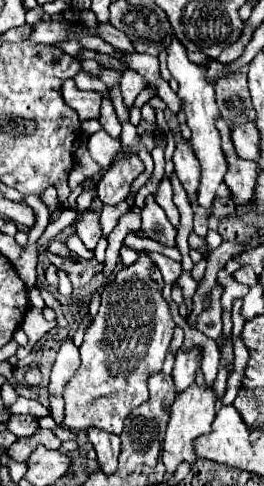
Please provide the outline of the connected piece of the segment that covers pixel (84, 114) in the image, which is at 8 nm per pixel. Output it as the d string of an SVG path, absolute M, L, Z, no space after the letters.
M70 78L64 81L60 93L62 93L62 99L66 101L66 105L72 107L78 113L80 121L88 121L88 119L98 119L100 117L102 95L98 91L80 90L75 86L74 79Z

